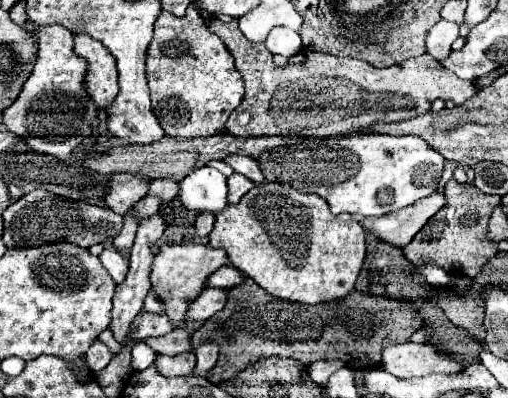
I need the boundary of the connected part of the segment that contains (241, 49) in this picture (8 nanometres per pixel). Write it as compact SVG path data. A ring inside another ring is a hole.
M217 16L209 18L207 28L217 34L227 50L235 58L235 68L243 78L245 84L245 96L241 104L233 110L229 116L225 128L233 136L291 136L291 138L337 138L337 136L349 136L357 130L367 130L377 122L399 122L409 120L415 116L421 116L429 112L433 100L451 100L453 104L463 104L467 98L471 98L477 92L475 82L465 82L457 78L453 72L445 70L437 60L423 54L413 60L405 60L401 64L393 64L389 68L375 68L363 60L357 58L337 58L323 52L313 52L309 48L303 48L297 56L289 58L287 66L275 66L271 60L271 52L265 48L263 42L249 42L245 34L241 34L241 28L237 26L237 20L233 22L221 22ZM249 112L249 122L241 124L237 118L241 114Z

